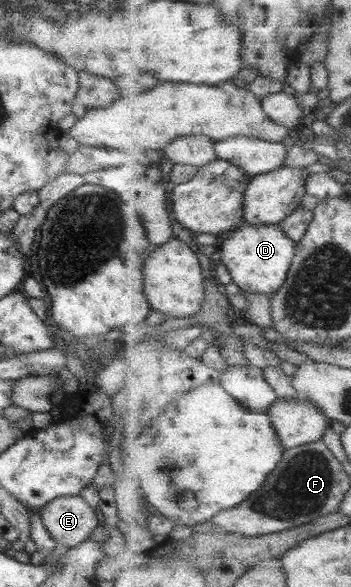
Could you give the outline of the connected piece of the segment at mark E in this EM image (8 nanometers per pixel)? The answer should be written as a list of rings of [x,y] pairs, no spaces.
[[[78,495],[53,498],[44,503],[37,512],[47,533],[57,545],[67,547],[87,540],[92,529],[97,527],[100,516],[97,510],[89,507]]]

